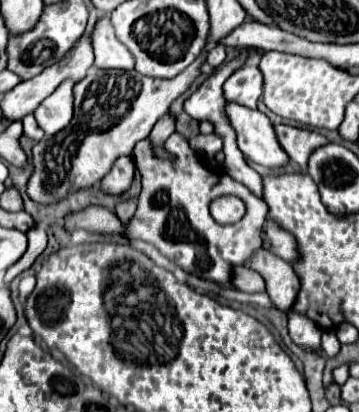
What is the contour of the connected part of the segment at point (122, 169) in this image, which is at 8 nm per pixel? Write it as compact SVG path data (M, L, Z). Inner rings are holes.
M118 157L118 161L112 165L110 173L102 181L102 189L108 193L124 193L130 187L130 181L134 177L134 163L130 157Z

